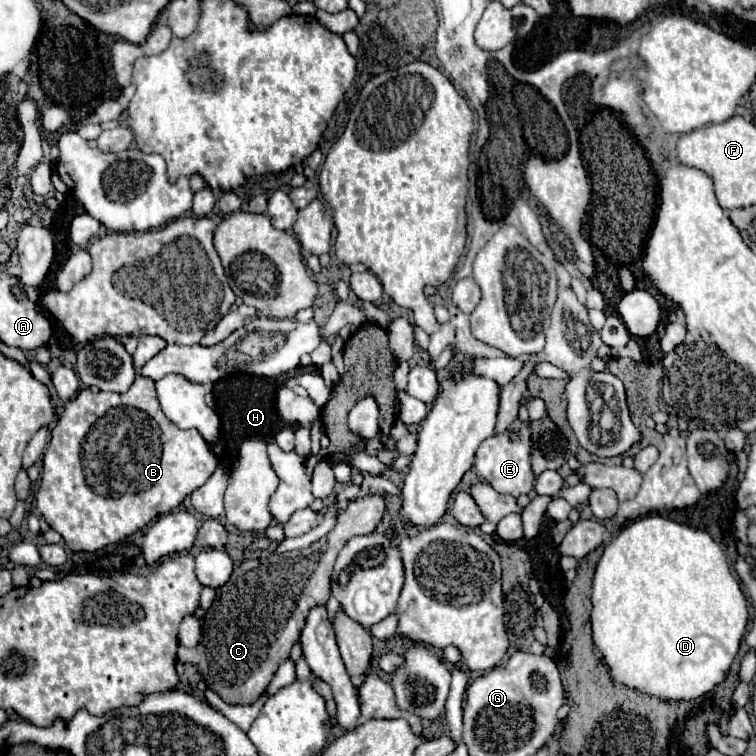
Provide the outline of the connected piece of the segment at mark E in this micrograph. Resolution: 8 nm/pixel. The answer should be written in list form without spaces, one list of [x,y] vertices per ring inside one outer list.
[[[516,419],[510,429],[506,429],[506,433],[502,435],[494,435],[488,437],[486,441],[482,441],[482,445],[478,447],[476,453],[476,461],[474,467],[478,471],[478,475],[488,481],[498,493],[504,495],[522,495],[522,493],[530,493],[534,487],[534,475],[530,469],[530,427],[526,423],[522,423],[520,419]]]

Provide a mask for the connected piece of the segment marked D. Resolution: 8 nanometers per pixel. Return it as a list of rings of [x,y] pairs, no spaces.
[[[648,515],[632,521],[626,525],[616,537],[614,537],[614,549],[604,549],[594,581],[592,581],[592,613],[590,613],[590,623],[592,623],[592,641],[594,647],[602,655],[602,663],[608,667],[610,679],[614,683],[626,685],[630,689],[636,689],[640,693],[646,693],[650,697],[656,697],[660,701],[692,701],[708,691],[712,691],[718,683],[726,679],[726,673],[730,671],[730,665],[740,649],[740,639],[746,633],[746,601],[740,591],[738,581],[732,577],[730,567],[726,563],[724,551],[714,543],[714,539],[700,529],[692,529],[690,525],[680,525],[676,521],[664,519],[660,515]]]

